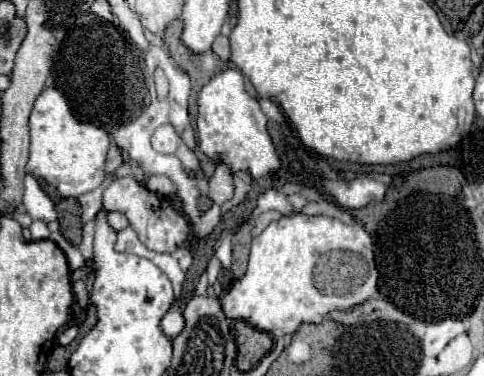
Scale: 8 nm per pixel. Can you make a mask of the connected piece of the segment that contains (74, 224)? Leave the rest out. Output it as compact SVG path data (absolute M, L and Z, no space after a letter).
M39 180L41 188L47 192L47 196L55 202L57 214L59 214L59 226L61 226L61 234L73 244L79 246L81 244L81 216L79 216L79 202L75 198L63 198L59 196L59 192L47 184L45 180Z

